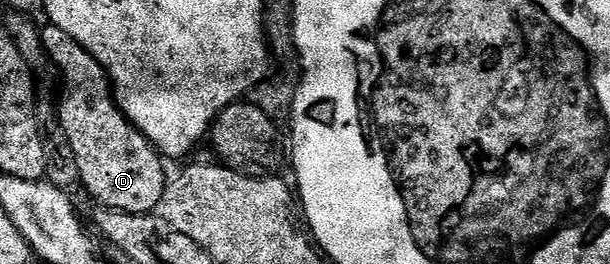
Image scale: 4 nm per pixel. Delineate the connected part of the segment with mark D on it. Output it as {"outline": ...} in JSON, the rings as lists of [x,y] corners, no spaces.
{"outline":[[[47,25],[42,44],[47,51],[50,49],[51,60],[58,65],[60,82],[70,82],[74,94],[78,94],[78,98],[60,98],[57,112],[79,164],[81,189],[86,189],[99,207],[108,210],[125,214],[155,213],[168,185],[167,163],[127,118],[123,122],[110,122],[110,114],[114,114],[110,105],[115,101],[112,86],[102,86],[106,71],[94,66],[88,68],[87,51],[60,28]]]}

